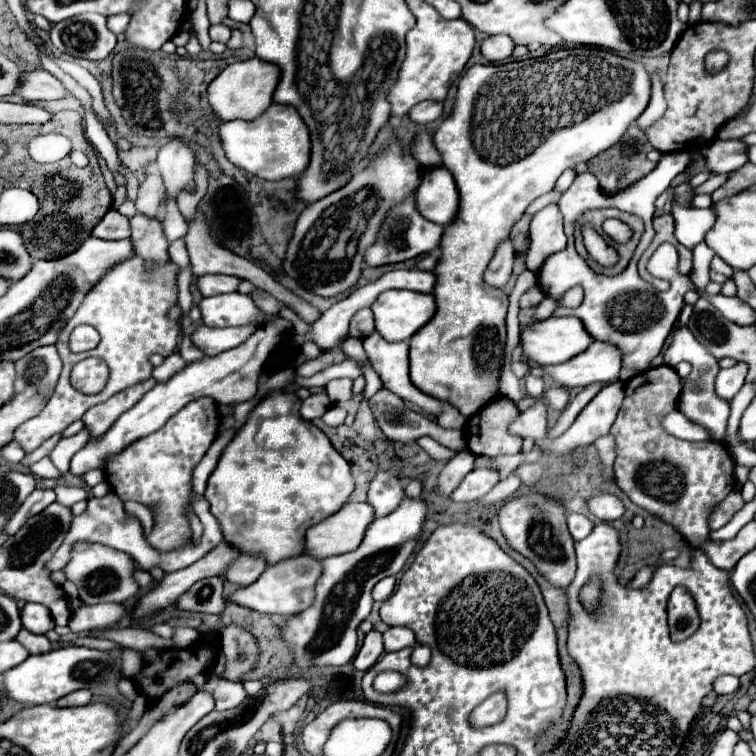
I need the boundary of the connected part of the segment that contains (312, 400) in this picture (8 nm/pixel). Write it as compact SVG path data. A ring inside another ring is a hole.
M317 392L317 394L311 394L309 398L303 400L301 404L301 416L305 420L315 420L315 418L321 418L323 412L331 406L329 398L325 392Z

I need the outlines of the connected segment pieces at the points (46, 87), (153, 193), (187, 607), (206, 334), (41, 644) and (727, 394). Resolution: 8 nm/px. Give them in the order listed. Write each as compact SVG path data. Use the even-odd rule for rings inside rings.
M39 68L33 72L25 72L25 78L17 88L17 96L21 96L25 102L35 102L35 100L67 98L71 96L71 92L51 72Z
M153 168L153 172L149 172L145 182L139 186L137 210L141 210L143 214L157 214L165 198L167 198L167 188L163 182L163 176L159 170Z
M205 578L195 582L179 600L177 608L183 612L201 612L201 614L221 614L225 610L223 598L223 580Z
M201 326L193 332L193 344L197 348L201 348L207 356L217 356L225 350L237 348L239 344L243 344L249 334L253 334L257 328L255 326L237 326L237 328L207 328Z
M25 628L17 634L17 642L21 642L21 644L29 650L29 654L45 654L45 652L49 652L49 650L53 648L51 642L47 640L47 636L31 634L31 632L25 630Z
M737 362L735 366L731 366L727 370L721 370L719 376L717 376L717 382L715 382L717 396L721 396L725 400L731 400L739 392L739 388L743 386L745 376L747 376L747 368L749 366L745 362Z

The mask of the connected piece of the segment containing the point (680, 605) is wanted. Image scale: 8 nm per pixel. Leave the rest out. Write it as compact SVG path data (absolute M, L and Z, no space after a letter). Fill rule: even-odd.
M673 590L669 598L669 630L671 640L681 642L689 638L699 626L697 608L685 590Z

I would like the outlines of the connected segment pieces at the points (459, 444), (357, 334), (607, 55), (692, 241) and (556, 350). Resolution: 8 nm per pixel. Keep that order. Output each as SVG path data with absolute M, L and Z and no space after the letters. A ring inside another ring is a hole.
M381 388L381 390L369 400L369 406L371 406L371 412L375 414L375 418L377 418L379 426L381 426L381 430L383 430L383 434L385 434L387 438L395 440L395 442L417 440L419 436L425 436L425 434L427 434L427 436L433 436L439 444L443 444L443 446L449 448L449 450L461 452L461 450L467 448L467 446L465 446L463 432L457 432L457 430L445 430L445 428L441 428L437 422L427 420L425 416L421 416L421 414L417 414L413 408L409 408L409 406L403 402L403 398L399 398L397 394L393 394L393 392L387 390L387 388Z
M365 308L365 310L359 310L353 318L351 318L351 330L349 330L349 336L353 338L365 338L373 332L373 312L371 308Z
M571 48L571 50L555 50L549 52L541 58L527 58L527 60L517 60L517 62L507 62L507 64L475 64L471 66L465 76L461 76L459 86L457 86L457 96L455 96L455 104L451 114L443 120L443 124L437 128L433 142L437 146L437 150L441 152L443 158L443 166L453 174L459 194L461 194L461 210L453 222L453 226L445 228L443 240L441 240L441 258L437 268L433 270L437 274L437 286L435 286L435 300L437 300L437 314L429 320L429 324L425 324L417 334L411 336L411 382L415 388L419 388L423 394L429 394L437 400L445 400L451 406L455 406L465 418L477 414L477 410L481 410L481 406L485 406L497 392L499 392L499 376L501 376L501 368L505 362L505 316L507 316L507 296L503 290L491 290L491 286L485 286L485 282L481 282L481 274L485 272L489 260L493 258L499 242L509 238L509 232L513 228L513 224L523 216L523 212L527 210L527 206L553 190L557 178L567 170L567 168L575 168L579 162L587 162L593 156L601 154L603 150L607 150L609 146L613 146L615 142L619 142L619 138L625 134L625 130L629 128L631 122L635 122L639 118L639 114L647 108L649 104L649 96L651 96L651 80L647 70L643 68L643 64L639 62L631 62L627 58L621 58L609 50L603 48Z
M671 202L671 214L675 218L675 238L687 248L695 248L717 218L713 208L685 208L679 202Z
M551 316L545 322L533 322L521 334L521 346L529 360L549 366L571 360L585 352L595 340L575 316Z

